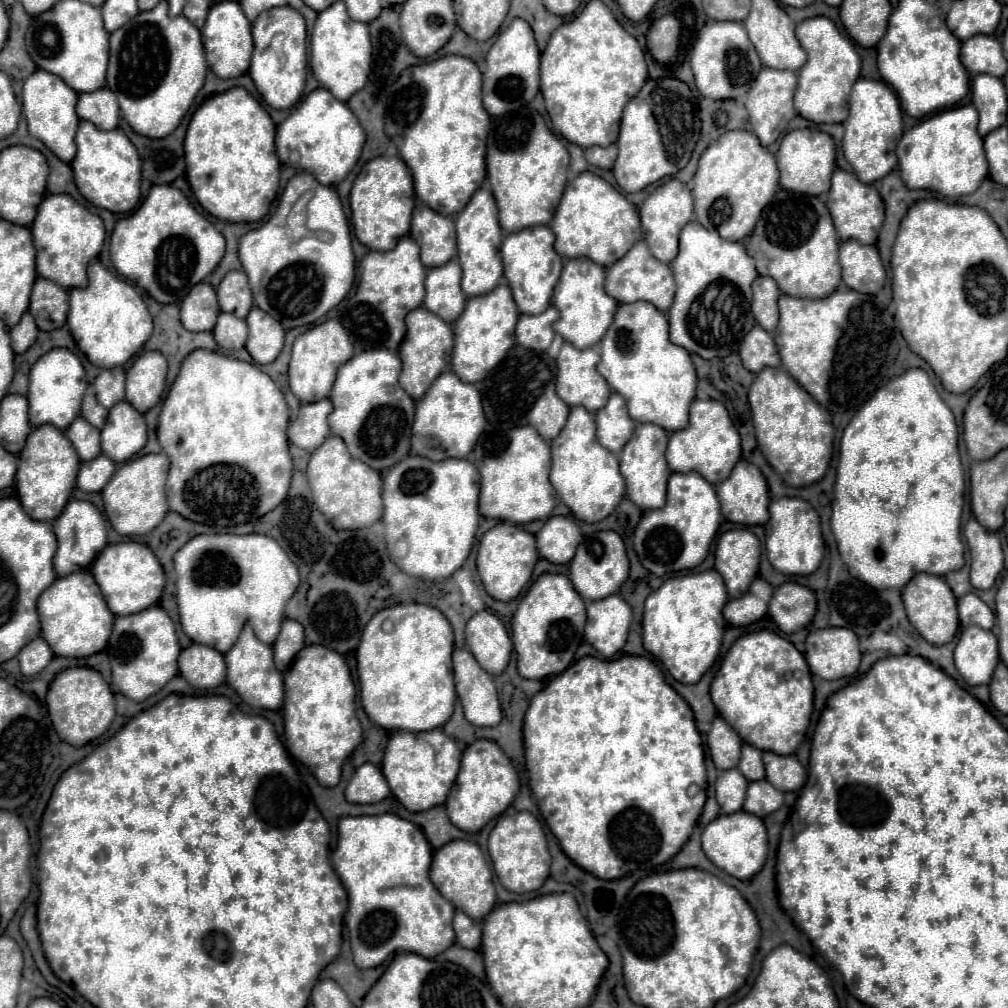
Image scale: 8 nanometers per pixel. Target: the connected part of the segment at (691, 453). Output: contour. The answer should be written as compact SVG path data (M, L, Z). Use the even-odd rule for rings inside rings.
M694 399L690 405L690 425L682 431L674 431L668 441L666 461L674 473L696 471L708 483L716 485L726 481L732 467L740 459L740 435L720 401Z

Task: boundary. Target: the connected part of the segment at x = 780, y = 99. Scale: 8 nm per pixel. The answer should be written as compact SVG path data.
M762 67L760 75L756 77L756 81L748 93L748 99L746 99L746 109L750 115L752 129L764 147L772 145L780 137L780 133L786 129L788 121L796 115L796 109L792 105L796 85L798 85L798 75L794 71L780 71L780 69Z

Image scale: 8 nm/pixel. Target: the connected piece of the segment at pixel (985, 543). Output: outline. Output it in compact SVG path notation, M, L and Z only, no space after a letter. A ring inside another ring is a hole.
M970 519L964 527L964 537L970 547L970 581L976 589L990 589L996 577L1004 569L1004 553L1000 537L984 529L976 519Z

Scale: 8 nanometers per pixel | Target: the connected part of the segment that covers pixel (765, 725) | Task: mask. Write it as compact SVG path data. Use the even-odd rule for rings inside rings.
M766 629L746 633L730 647L712 681L710 695L720 717L734 727L734 731L742 737L744 743L754 745L756 749L762 751L786 753L786 755L796 753L798 745L802 743L806 729L810 725L810 715L814 705L814 685L804 655L790 641Z

